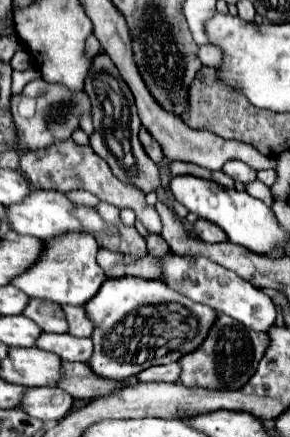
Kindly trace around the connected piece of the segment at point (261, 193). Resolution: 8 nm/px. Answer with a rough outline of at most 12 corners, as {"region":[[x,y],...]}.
{"region":[[256,179],[246,184],[249,195],[272,206],[271,190]]}

